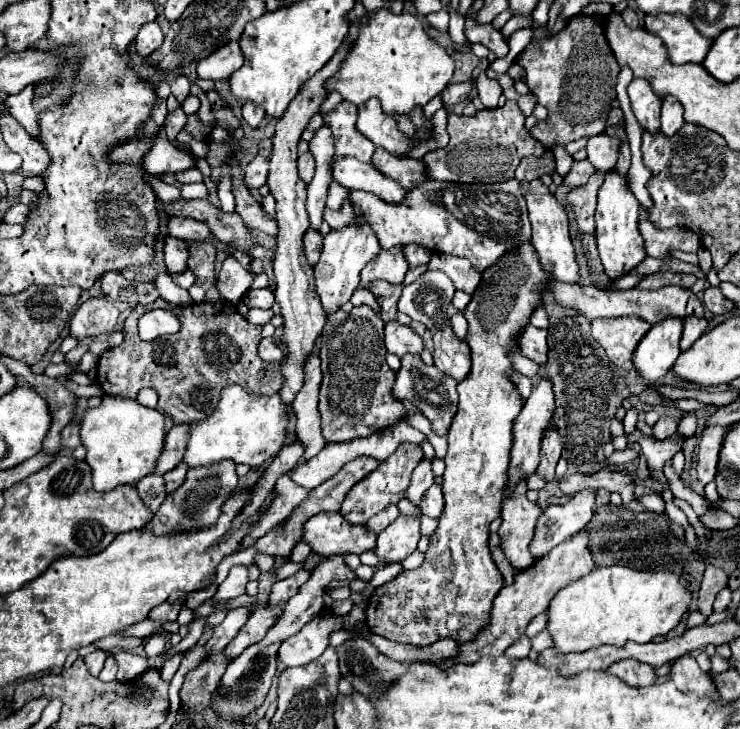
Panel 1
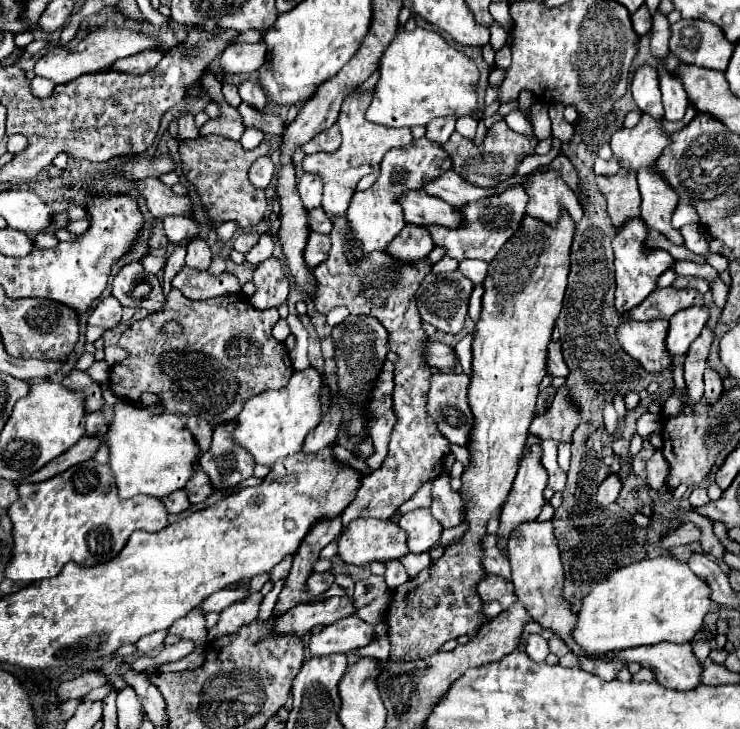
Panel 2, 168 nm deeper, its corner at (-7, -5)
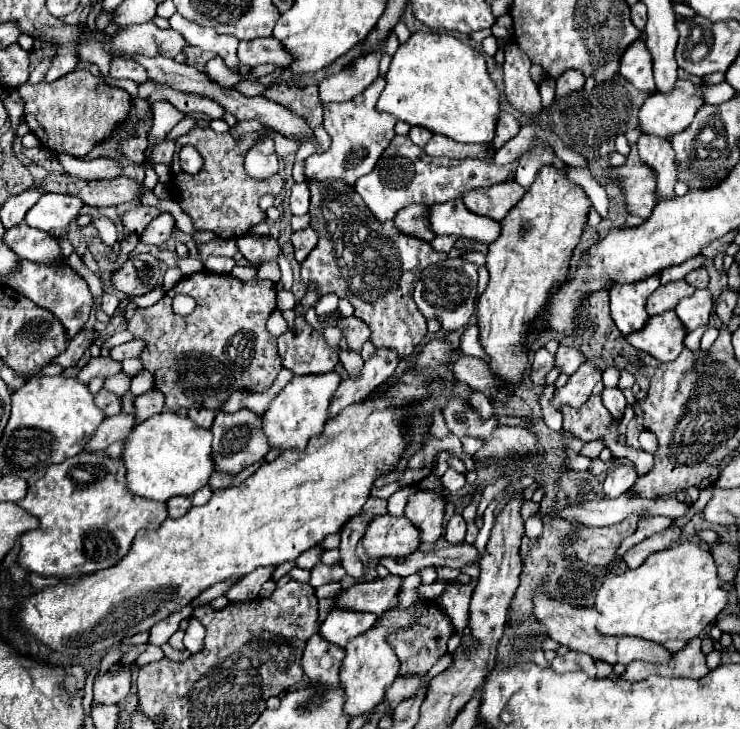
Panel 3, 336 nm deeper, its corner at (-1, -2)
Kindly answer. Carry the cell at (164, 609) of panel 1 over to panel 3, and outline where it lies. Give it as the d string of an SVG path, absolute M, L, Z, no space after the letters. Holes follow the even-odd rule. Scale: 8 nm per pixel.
M261 567L245 577L241 577L237 583L233 583L229 587L229 591L225 593L225 597L231 601L231 603L241 603L241 601L253 601L259 597L259 589L261 585L271 579L271 573L273 573L275 567Z

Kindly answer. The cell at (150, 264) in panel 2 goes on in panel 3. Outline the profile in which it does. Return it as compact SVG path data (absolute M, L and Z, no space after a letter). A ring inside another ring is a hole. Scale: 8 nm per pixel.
M191 257L191 259L177 259L175 265L179 267L179 271L183 275L189 275L189 273L195 273L195 271L203 269L203 263L199 259L195 259L195 257Z

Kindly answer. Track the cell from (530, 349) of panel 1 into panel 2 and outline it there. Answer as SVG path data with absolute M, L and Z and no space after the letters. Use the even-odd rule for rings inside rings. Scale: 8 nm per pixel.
M551 342L549 344L549 352L547 352L547 372L551 376L563 376L563 378L567 378L567 374L569 374L567 364L563 362L563 352L561 352L559 342Z

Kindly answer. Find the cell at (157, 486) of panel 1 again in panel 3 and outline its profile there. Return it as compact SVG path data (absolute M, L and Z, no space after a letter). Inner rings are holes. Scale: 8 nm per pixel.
M177 495L177 497L173 497L173 499L167 501L167 513L169 513L169 517L173 517L173 519L183 517L189 509L191 509L191 499L189 499L189 497Z

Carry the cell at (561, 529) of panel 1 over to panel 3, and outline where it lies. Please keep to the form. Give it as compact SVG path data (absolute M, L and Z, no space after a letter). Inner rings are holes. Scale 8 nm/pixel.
M619 465L617 469L609 471L607 477L605 477L605 483L603 483L603 493L607 497L617 497L625 491L631 489L631 485L637 481L637 471L635 467L629 467L629 465Z

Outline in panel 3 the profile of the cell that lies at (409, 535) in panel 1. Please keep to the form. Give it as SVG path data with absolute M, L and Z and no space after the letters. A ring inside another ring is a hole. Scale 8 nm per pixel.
M419 491L417 495L411 495L405 517L419 529L421 543L435 543L443 533L445 503L437 499L437 493Z

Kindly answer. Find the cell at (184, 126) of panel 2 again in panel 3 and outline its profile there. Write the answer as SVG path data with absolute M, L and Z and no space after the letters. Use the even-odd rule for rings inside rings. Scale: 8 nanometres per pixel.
M167 139L165 143L159 143L151 153L151 163L165 163L167 167L171 167L173 151L175 151L175 141L173 139Z

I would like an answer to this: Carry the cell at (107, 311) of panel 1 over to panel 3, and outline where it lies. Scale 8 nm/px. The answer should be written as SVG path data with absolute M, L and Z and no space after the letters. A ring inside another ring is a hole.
M105 291L103 293L103 301L101 301L101 311L111 317L115 313L117 305L119 305L119 295L113 293L113 291Z

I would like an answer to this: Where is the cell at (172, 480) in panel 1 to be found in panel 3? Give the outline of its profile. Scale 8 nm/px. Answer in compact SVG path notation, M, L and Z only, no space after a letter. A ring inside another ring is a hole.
M255 463L255 465L247 467L245 471L241 471L241 473L235 475L235 477L233 477L233 475L227 475L227 473L221 473L221 471L215 471L215 473L211 473L207 485L209 485L213 491L217 491L217 489L227 489L227 487L233 487L233 485L239 485L239 483L245 481L255 469L259 469L259 465L261 465L261 463Z

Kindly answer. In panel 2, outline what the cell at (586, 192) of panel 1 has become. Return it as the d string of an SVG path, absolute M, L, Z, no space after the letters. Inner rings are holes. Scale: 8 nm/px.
M619 170L615 176L599 176L597 186L607 198L607 212L617 228L627 220L641 216L641 194L633 170Z

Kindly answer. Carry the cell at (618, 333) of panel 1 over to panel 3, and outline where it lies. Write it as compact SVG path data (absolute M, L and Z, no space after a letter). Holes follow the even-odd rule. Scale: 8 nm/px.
M665 311L661 315L649 317L643 329L627 335L625 339L635 349L653 355L661 363L667 363L677 359L677 355L681 353L685 335L687 333L681 327L675 311Z

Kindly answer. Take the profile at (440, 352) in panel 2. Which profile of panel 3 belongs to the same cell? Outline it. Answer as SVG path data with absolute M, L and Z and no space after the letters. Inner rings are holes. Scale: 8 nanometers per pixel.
M455 355L457 359L453 359L453 375L455 379L467 383L469 387L485 393L487 397L493 395L497 391L497 387L501 385L493 373L489 371L487 363L477 359L477 357L467 357L467 355Z

